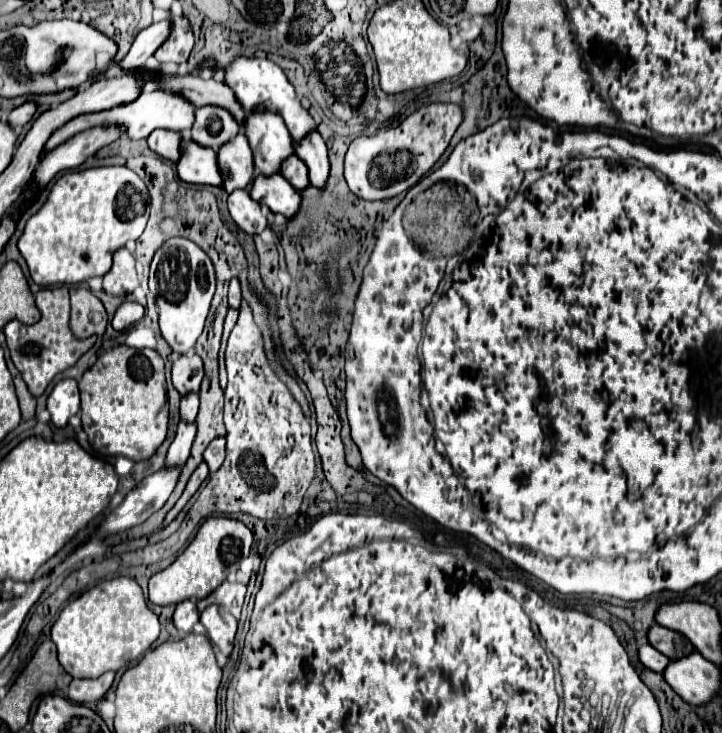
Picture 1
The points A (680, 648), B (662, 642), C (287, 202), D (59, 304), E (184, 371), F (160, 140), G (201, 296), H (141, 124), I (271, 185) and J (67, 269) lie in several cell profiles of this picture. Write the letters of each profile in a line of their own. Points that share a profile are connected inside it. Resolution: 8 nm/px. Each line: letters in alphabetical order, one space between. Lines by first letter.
A B
C I
D
E
F
G
H
J

